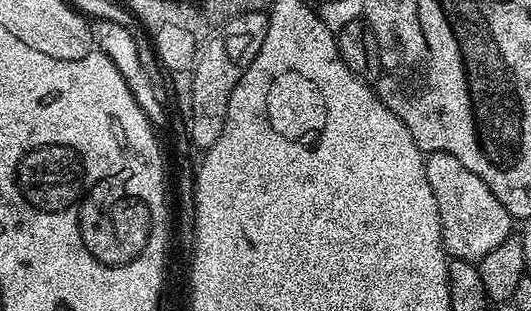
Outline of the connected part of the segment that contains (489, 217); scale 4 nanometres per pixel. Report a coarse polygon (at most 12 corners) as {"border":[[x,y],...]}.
{"border":[[447,152],[425,161],[455,260],[482,260],[512,235],[512,217]]}

